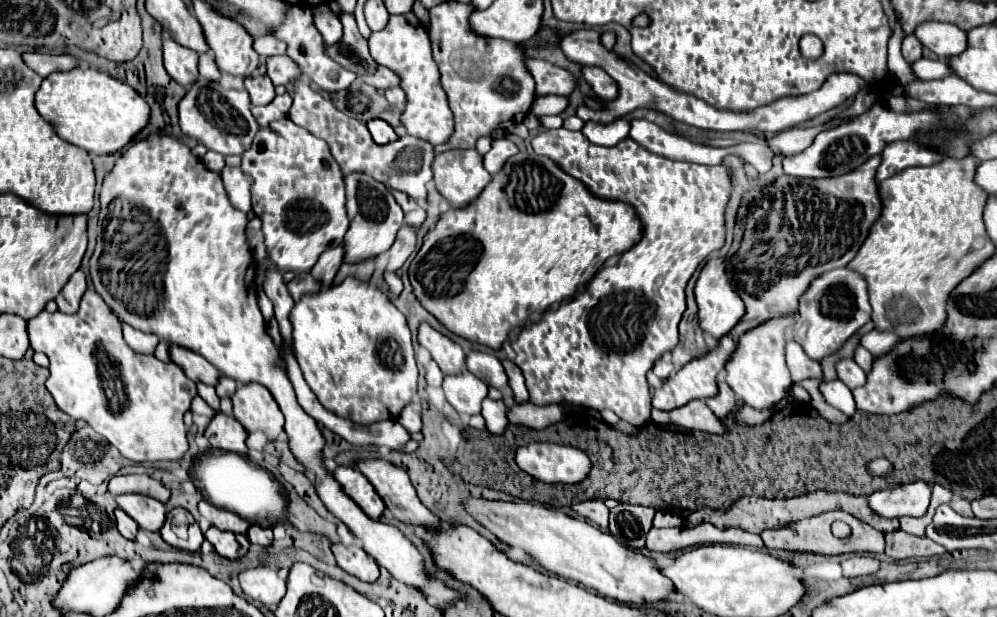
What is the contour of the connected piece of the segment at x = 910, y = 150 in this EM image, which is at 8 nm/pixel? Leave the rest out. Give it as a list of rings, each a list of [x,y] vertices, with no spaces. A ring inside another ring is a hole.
[[[893,142],[885,146],[885,150],[881,152],[881,166],[877,168],[875,180],[881,182],[883,178],[891,178],[893,174],[911,166],[931,166],[941,158],[943,158],[941,154],[935,154],[933,150],[927,150],[921,144]]]

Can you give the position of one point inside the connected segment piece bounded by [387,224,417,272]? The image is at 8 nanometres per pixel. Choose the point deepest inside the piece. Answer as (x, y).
(404, 244)

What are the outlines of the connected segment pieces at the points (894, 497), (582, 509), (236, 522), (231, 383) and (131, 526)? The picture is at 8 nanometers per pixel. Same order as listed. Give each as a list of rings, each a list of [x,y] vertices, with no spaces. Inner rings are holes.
[[[925,482],[901,484],[895,488],[885,488],[869,496],[869,508],[881,518],[921,518],[929,508],[931,490]]]
[[[589,500],[589,502],[581,502],[577,506],[573,506],[573,510],[583,516],[585,520],[597,524],[601,530],[607,530],[607,516],[609,516],[609,508],[603,504],[603,500]]]
[[[201,500],[199,502],[199,512],[219,530],[229,530],[229,532],[235,532],[235,534],[247,534],[247,528],[249,528],[249,522],[229,510],[223,510],[223,508],[217,508],[213,506],[211,502],[207,500]]]
[[[221,374],[219,376],[219,382],[217,382],[217,386],[215,386],[215,390],[217,390],[217,394],[223,398],[223,396],[231,396],[233,392],[235,392],[235,388],[237,388],[237,382],[233,380],[233,378],[225,378],[225,374]]]
[[[119,508],[115,510],[115,518],[117,518],[117,528],[119,528],[119,532],[125,536],[125,538],[129,538],[129,540],[135,540],[135,534],[137,534],[137,522],[133,520],[133,518],[129,518],[129,514],[125,514],[125,512],[121,512]]]

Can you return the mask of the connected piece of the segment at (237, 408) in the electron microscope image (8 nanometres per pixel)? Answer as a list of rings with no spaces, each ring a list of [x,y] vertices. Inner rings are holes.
[[[257,382],[241,384],[237,392],[231,396],[233,414],[243,424],[247,432],[265,432],[271,440],[275,440],[283,432],[283,414],[275,402],[275,398],[265,390],[265,386]]]

